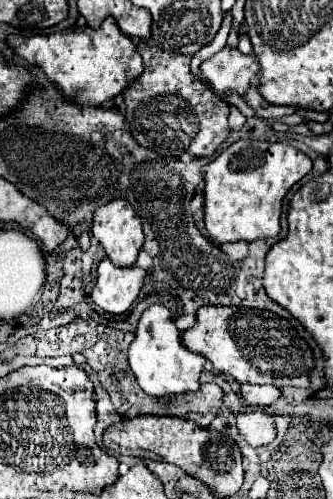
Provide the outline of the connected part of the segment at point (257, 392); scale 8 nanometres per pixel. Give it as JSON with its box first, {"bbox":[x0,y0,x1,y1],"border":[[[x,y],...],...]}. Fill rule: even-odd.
{"bbox":[240,385,282,407],"border":[[[242,385],[242,387],[240,387],[240,395],[244,397],[244,401],[246,401],[248,405],[268,407],[268,405],[272,405],[276,399],[280,399],[282,391],[276,389],[274,385]]]}

